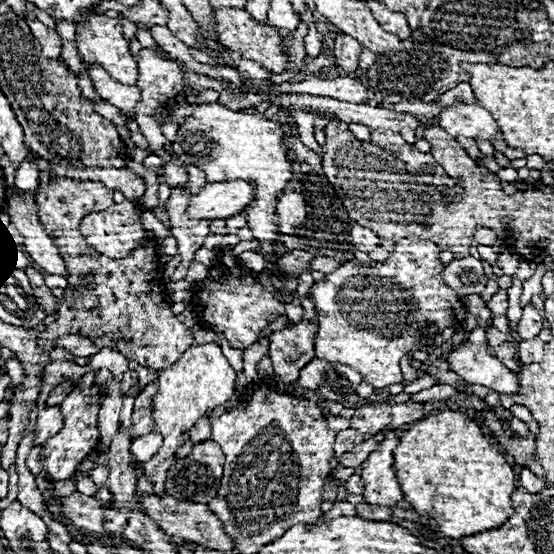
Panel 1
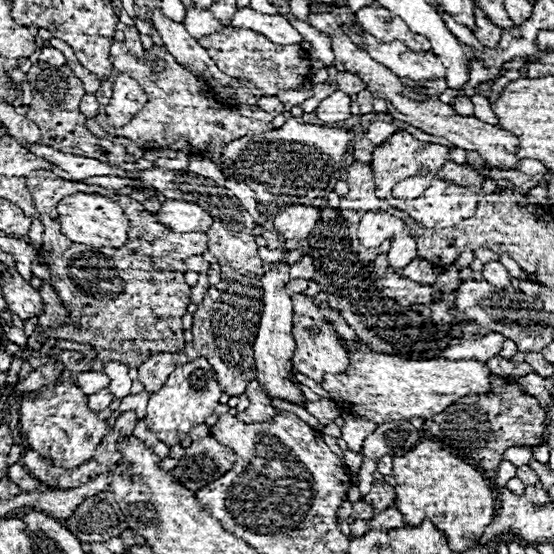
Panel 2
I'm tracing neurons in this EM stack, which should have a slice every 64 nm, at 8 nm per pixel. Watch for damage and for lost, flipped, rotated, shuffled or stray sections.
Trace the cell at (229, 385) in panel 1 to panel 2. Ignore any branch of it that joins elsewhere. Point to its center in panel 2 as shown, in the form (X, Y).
(191, 394)

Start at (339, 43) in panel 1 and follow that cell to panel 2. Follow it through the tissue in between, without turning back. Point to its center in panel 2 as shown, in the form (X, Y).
(350, 85)

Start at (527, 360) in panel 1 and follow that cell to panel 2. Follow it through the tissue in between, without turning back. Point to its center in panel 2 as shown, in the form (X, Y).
(540, 366)

